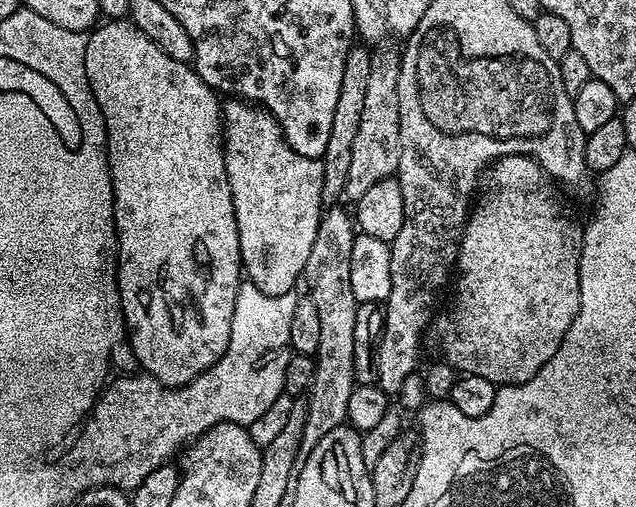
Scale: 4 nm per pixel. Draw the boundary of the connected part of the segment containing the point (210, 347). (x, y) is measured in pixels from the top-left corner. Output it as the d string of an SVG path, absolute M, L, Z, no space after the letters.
M127 18L113 19L104 21L99 24L88 35L88 44L86 45L86 77L90 81L90 89L94 93L94 97L98 101L98 109L104 118L104 124L108 130L108 168L112 174L112 196L114 197L114 217L116 218L116 284L120 290L120 300L122 301L122 309L124 310L124 325L128 329L128 341L130 344L131 354L134 356L135 362L147 374L150 374L158 380L159 383L165 383L168 387L185 387L190 381L194 381L206 369L210 369L218 362L226 353L226 345L230 345L230 321L234 317L234 301L236 294L242 282L242 268L240 266L240 242L238 241L238 221L234 217L234 201L230 193L230 181L226 177L226 169L224 168L224 132L222 130L222 103L217 92L211 87L207 87L202 81L202 77L189 64L182 61L174 61L174 57L166 57L166 53L162 53L162 49L158 49L158 45L154 45L154 41L150 41L150 37L146 37L146 33L142 33L142 29L138 29Z

